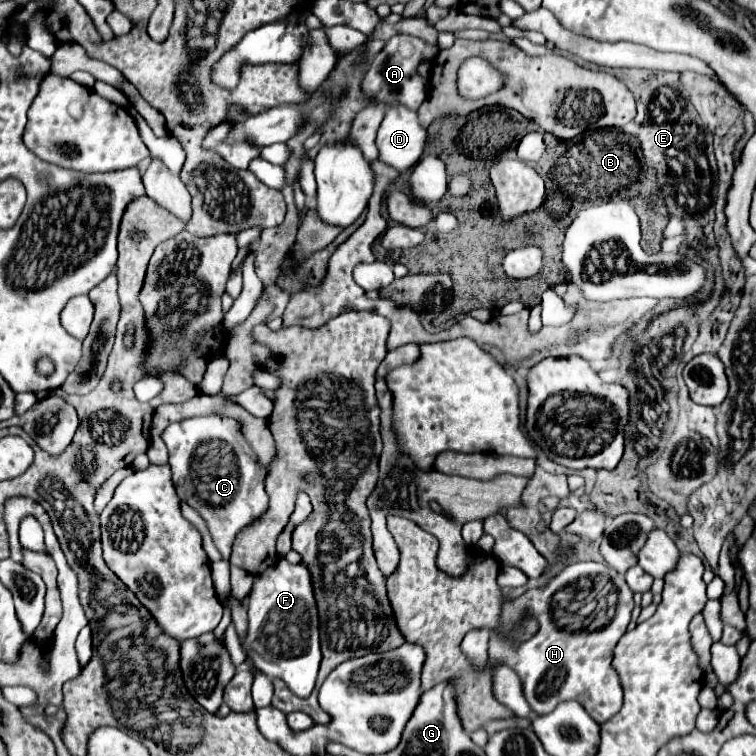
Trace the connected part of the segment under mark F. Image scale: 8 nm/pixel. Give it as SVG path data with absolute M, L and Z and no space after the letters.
M281 558L275 566L257 574L247 596L247 612L249 626L243 648L249 662L269 678L281 678L293 694L309 696L321 662L319 616L309 570Z

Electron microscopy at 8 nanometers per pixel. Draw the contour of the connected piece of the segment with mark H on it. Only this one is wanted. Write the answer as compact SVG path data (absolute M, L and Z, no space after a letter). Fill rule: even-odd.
M595 562L569 564L551 582L531 588L519 600L511 600L505 606L499 628L490 635L488 655L519 674L525 698L535 716L553 712L563 700L577 700L595 722L603 724L619 712L623 702L623 690L611 660L613 648L627 630L633 606L633 592L613 568ZM567 584L571 584L571 590L561 590ZM525 610L533 610L541 628L531 640L515 648L505 632L522 621ZM557 676L563 680L555 686Z

